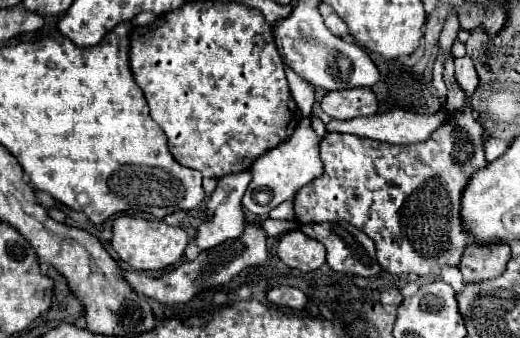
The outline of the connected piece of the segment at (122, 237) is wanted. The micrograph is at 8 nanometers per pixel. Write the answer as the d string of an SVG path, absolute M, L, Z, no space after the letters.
M122 215L114 219L112 231L114 231L114 237L112 237L114 251L122 261L126 261L130 267L138 271L158 271L178 263L188 245L186 231L182 227L170 227L164 221L146 221L146 219Z

